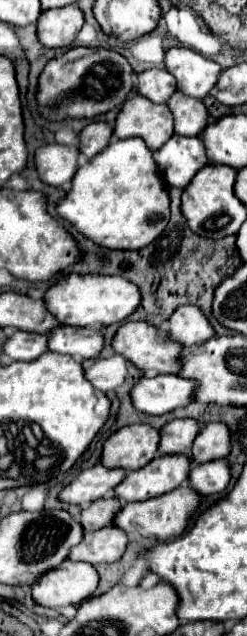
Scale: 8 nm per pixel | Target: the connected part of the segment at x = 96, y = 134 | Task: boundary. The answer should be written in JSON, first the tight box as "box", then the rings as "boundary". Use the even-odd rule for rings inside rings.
{"box":[79,121,111,159],"boundary":[[[93,121],[79,133],[79,151],[81,155],[91,159],[109,145],[109,139],[111,139],[111,125]]]}

